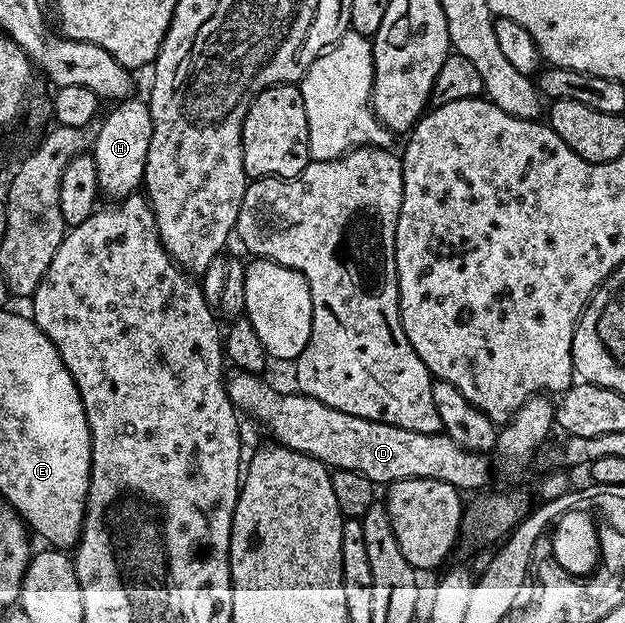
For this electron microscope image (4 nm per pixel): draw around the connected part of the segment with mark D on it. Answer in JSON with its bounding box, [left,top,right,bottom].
[225,371,490,490]

